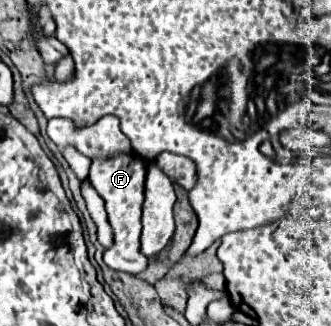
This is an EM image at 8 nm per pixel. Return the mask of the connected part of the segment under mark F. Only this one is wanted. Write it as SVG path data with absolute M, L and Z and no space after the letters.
M120 154L114 158L94 158L90 166L88 180L94 186L94 190L104 200L108 222L114 230L114 246L104 252L104 262L112 270L138 274L146 268L148 258L140 252L140 206L144 202L144 184L146 179L146 160L138 154Z

